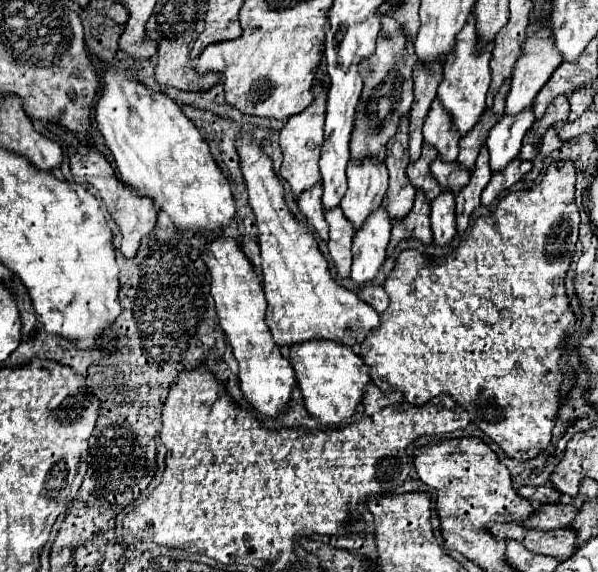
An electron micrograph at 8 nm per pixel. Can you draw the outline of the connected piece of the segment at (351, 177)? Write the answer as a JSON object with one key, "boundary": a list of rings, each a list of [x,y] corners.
{"boundary":[[[377,158],[349,160],[347,164],[349,188],[341,200],[345,218],[357,228],[383,202],[387,192],[387,166]]]}

